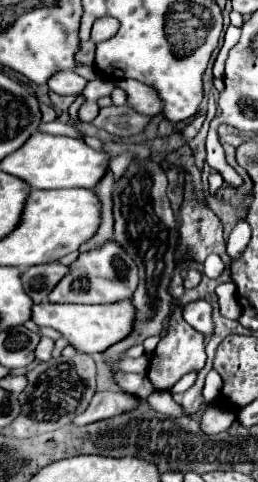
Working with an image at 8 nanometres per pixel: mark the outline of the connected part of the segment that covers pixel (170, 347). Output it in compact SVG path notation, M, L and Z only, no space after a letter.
M177 306L170 315L167 334L157 344L157 348L153 352L153 358L151 358L151 364L149 364L149 372L147 372L147 378L159 390L171 390L171 386L181 376L185 376L191 370L201 370L205 366L205 358L207 358L207 354L205 354L205 338L201 336L201 332L195 332L195 328L191 328L183 320L183 307Z

